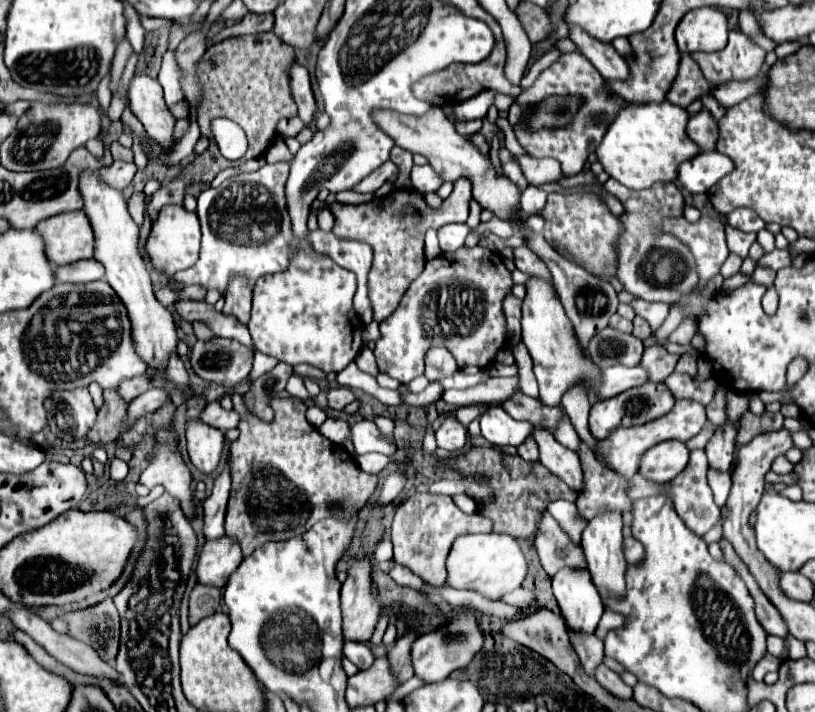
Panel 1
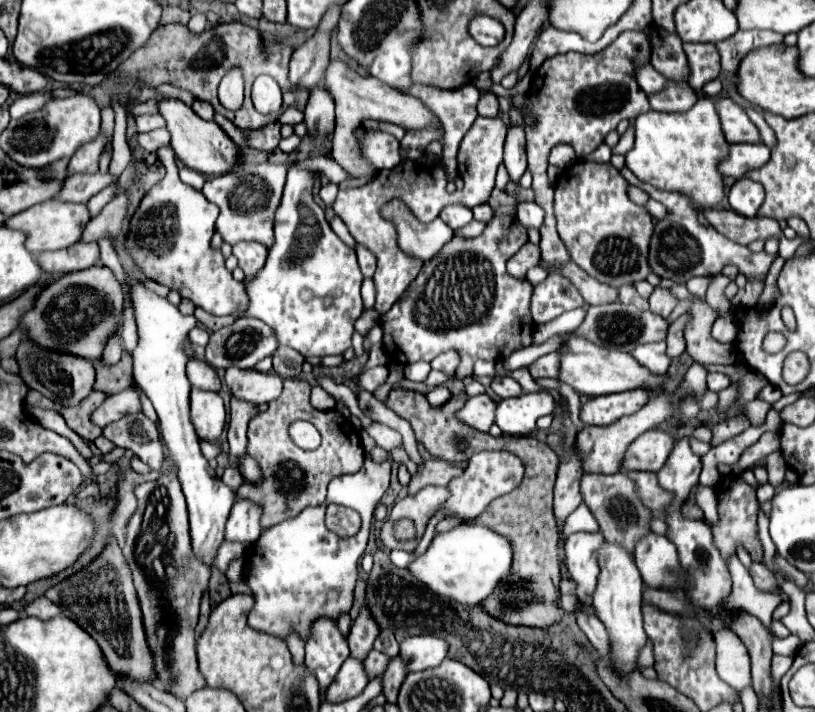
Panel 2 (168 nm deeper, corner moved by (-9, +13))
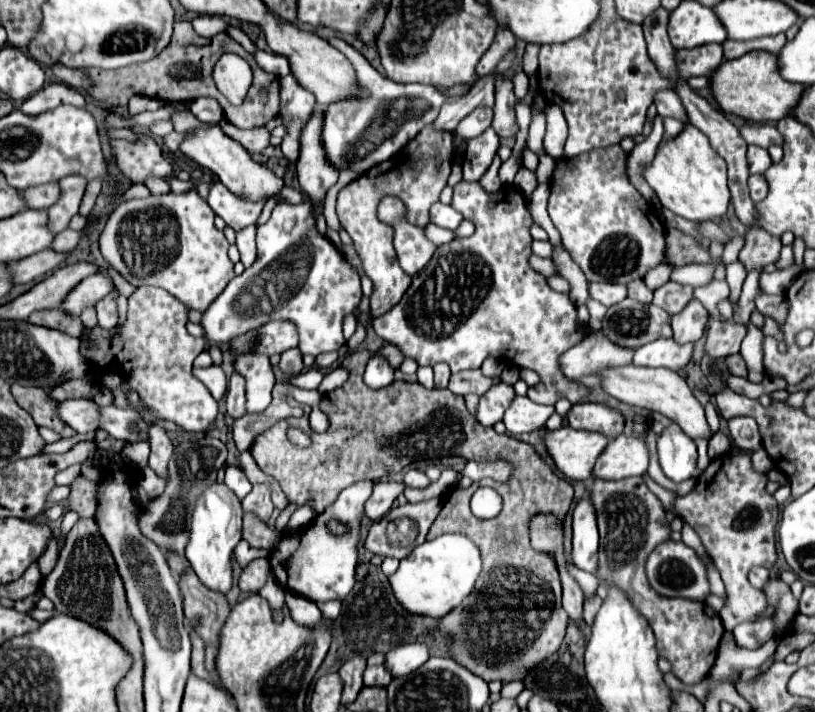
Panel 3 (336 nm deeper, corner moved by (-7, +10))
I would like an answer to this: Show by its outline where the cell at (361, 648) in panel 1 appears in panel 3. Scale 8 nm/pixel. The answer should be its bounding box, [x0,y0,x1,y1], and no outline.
[364,665,392,685]

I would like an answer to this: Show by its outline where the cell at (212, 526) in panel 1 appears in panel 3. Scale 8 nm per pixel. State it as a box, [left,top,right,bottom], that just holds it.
[226,373,246,421]

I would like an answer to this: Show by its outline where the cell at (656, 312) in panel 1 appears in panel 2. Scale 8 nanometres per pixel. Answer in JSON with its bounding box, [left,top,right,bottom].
[672,284,736,364]

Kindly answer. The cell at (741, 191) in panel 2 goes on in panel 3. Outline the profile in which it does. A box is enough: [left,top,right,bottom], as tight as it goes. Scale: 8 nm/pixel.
[748,175,768,203]

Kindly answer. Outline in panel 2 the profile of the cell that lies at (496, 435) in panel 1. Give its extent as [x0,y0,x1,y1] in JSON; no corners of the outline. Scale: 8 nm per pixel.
[496,392,554,436]

